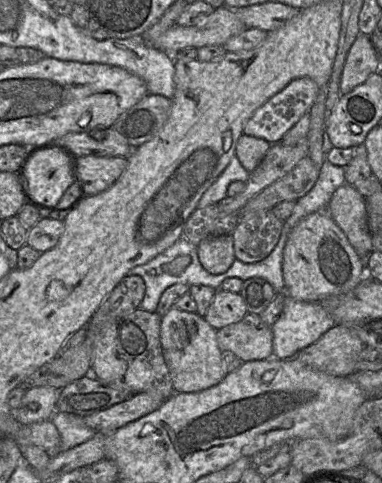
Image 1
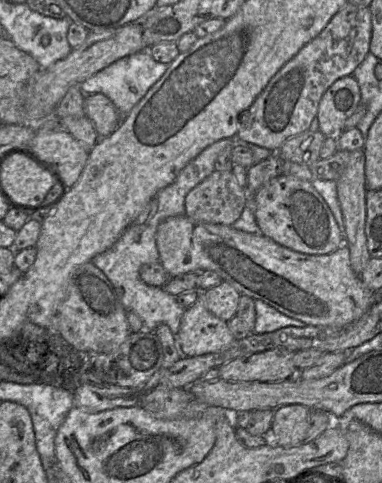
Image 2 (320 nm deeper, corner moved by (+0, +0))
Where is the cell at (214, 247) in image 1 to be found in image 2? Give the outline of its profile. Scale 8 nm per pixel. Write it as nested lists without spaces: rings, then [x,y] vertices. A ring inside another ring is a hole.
[[[202,292],[198,300],[186,308],[176,339],[179,351],[187,357],[219,352],[235,340],[227,322],[206,308]]]

